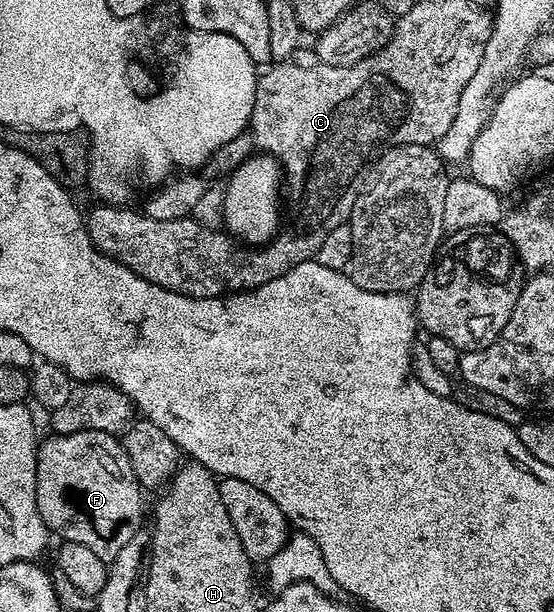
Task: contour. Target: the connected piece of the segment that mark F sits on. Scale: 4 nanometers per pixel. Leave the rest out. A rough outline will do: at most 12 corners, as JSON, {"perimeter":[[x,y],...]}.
{"perimeter":[[52,434],[36,503],[53,535],[116,558],[144,502],[123,441]]}

